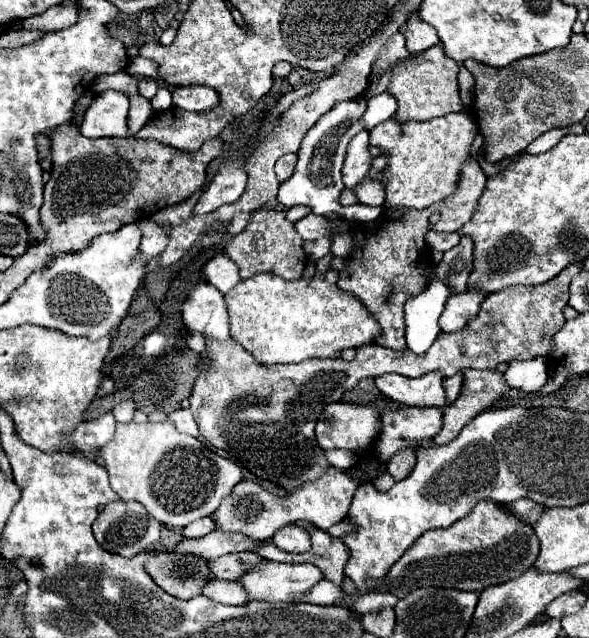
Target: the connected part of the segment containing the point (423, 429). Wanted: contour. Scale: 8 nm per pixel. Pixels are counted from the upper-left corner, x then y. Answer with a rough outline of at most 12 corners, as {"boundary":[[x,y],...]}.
{"boundary":[[439,408],[383,412],[377,452],[387,462],[409,440],[431,440]]}

